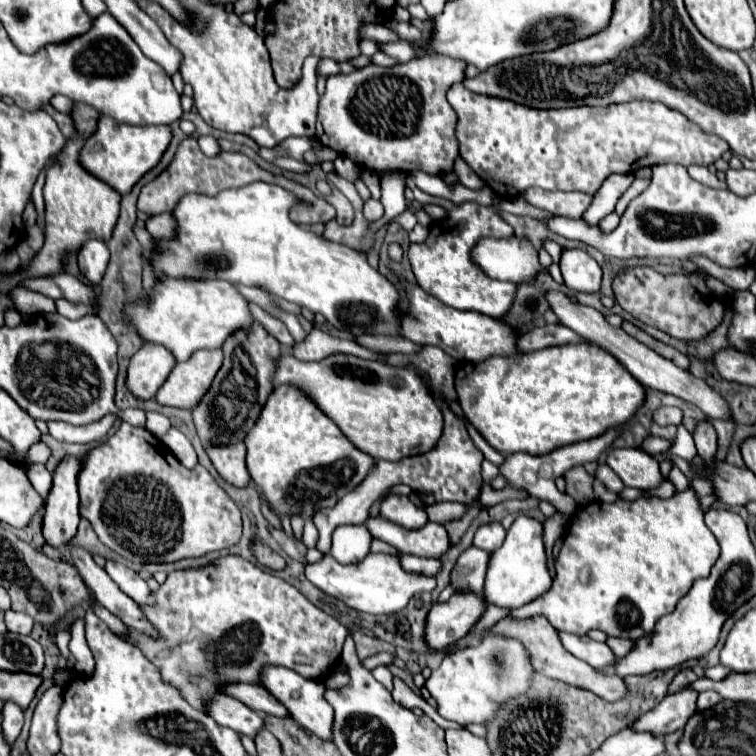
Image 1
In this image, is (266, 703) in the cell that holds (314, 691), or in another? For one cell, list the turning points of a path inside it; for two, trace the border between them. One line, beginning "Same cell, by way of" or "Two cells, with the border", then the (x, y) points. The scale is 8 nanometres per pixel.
Two cells, with the border (262, 686), (266, 687), (270, 694), (273, 694), (286, 708), (288, 708), (288, 712), (290, 712), (291, 717)

